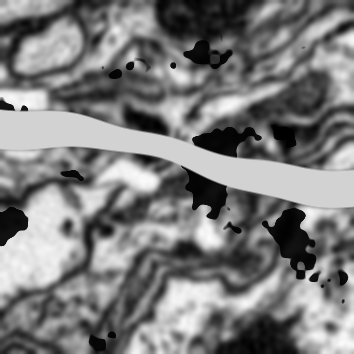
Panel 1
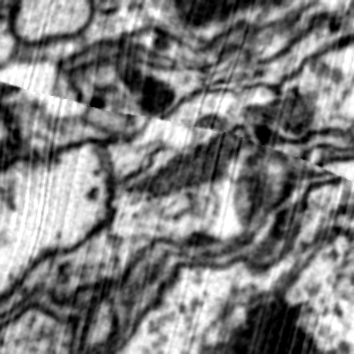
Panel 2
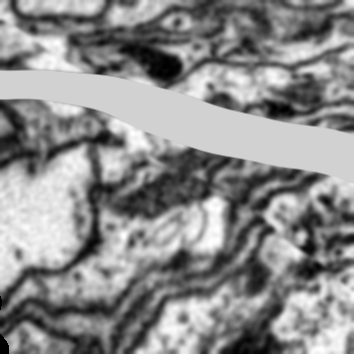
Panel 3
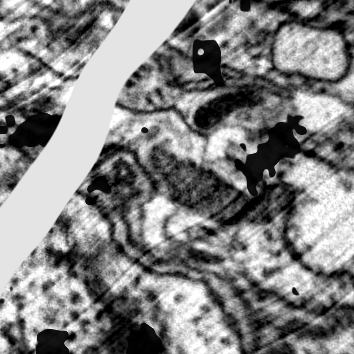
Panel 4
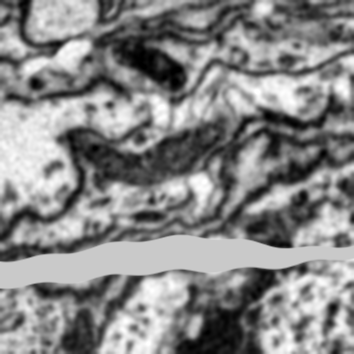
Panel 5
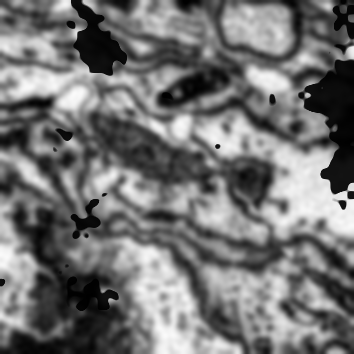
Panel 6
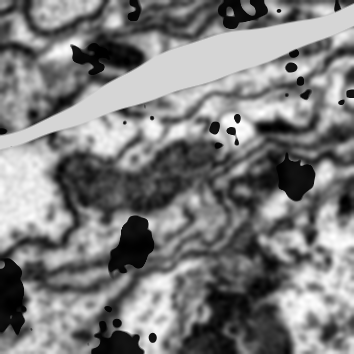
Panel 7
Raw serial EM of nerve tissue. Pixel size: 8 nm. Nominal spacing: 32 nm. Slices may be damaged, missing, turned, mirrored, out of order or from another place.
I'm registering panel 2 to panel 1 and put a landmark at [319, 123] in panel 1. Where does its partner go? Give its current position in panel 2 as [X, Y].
[304, 145]

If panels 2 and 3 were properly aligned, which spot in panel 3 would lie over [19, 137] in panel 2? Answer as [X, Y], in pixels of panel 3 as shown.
[29, 132]

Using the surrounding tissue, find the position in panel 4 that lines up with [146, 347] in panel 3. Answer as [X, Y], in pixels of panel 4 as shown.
[213, 328]

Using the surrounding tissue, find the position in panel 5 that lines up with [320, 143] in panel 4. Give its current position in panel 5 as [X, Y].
[56, 85]

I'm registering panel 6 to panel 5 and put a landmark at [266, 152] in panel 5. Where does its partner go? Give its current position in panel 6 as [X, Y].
[42, 139]

